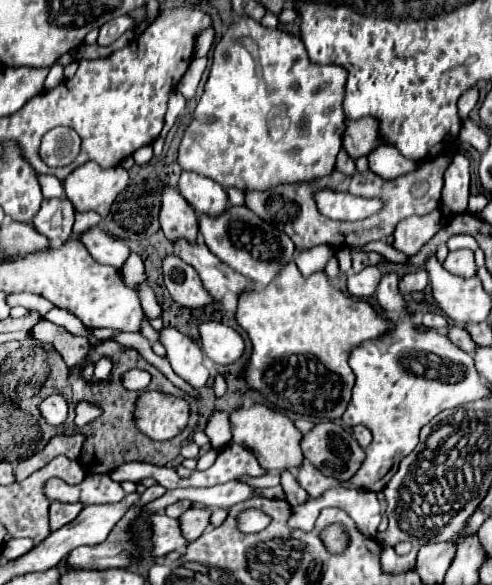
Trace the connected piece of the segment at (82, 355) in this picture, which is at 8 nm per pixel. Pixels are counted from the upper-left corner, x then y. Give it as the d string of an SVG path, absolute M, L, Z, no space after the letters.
M38 321L36 327L32 329L32 335L38 337L40 341L50 341L54 345L54 349L62 355L68 369L74 369L74 367L82 365L84 379L92 381L94 365L88 361L90 341L86 337L70 335L64 327L58 327L58 325L50 323L50 321Z

